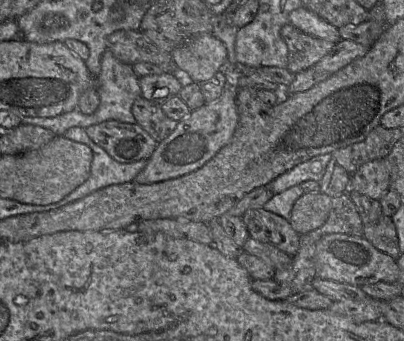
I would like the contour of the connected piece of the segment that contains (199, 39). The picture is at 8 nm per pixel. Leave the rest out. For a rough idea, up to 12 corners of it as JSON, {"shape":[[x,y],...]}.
{"shape":[[211,34],[170,55],[175,69],[199,84],[227,65],[225,46]]}

